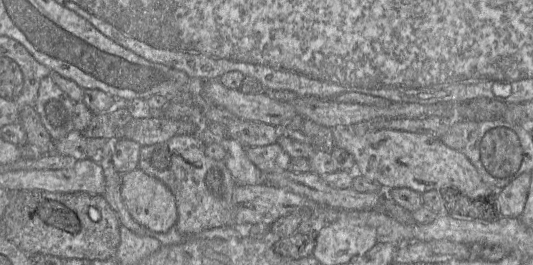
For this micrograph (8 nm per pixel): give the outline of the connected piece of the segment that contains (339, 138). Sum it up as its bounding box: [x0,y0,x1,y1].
[331,126,496,199]

